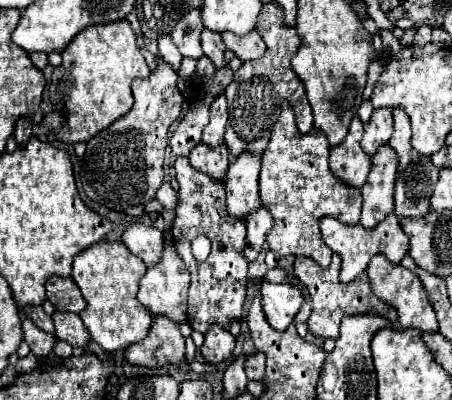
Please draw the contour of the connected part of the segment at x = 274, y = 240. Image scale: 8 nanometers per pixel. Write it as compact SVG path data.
M282 102L282 114L274 124L272 138L262 154L260 170L260 200L268 206L274 218L266 242L278 256L310 256L320 266L328 266L332 250L324 244L318 232L318 220L322 216L334 216L344 224L358 224L360 220L360 190L350 188L330 172L328 152L330 144L324 132L315 128L308 134L298 132L290 104Z

